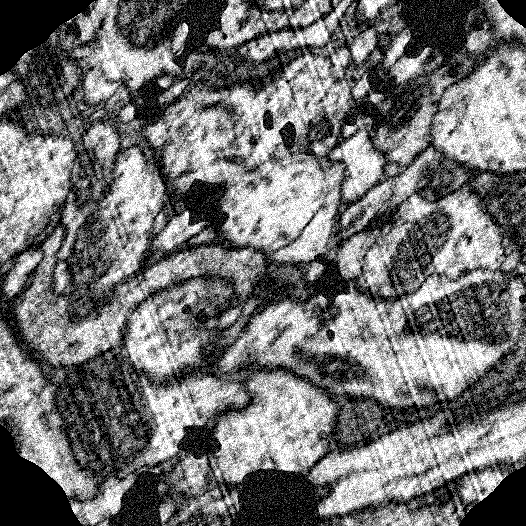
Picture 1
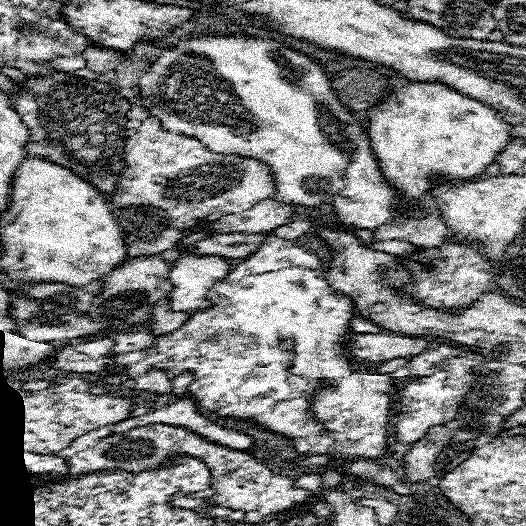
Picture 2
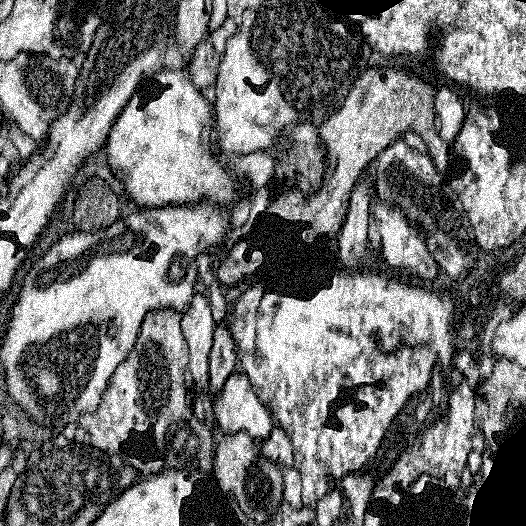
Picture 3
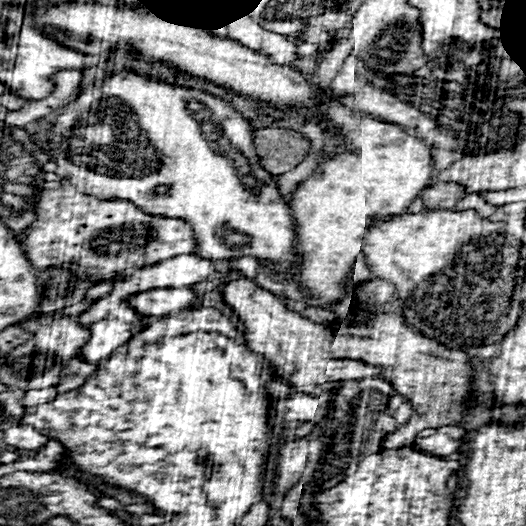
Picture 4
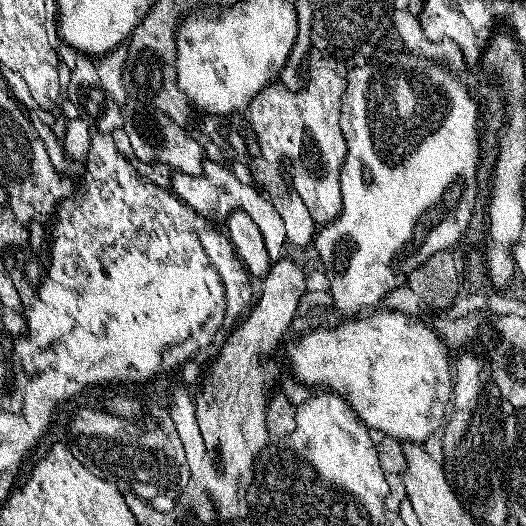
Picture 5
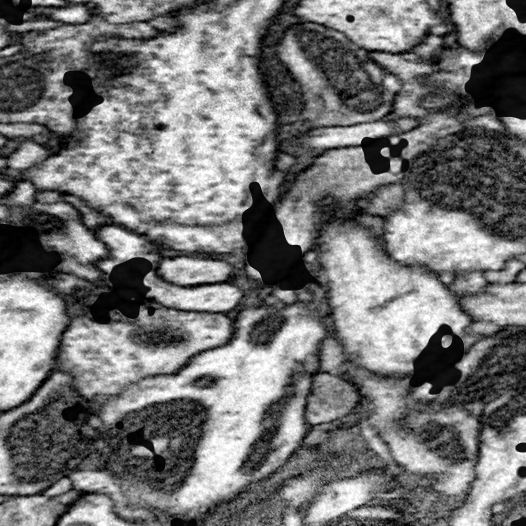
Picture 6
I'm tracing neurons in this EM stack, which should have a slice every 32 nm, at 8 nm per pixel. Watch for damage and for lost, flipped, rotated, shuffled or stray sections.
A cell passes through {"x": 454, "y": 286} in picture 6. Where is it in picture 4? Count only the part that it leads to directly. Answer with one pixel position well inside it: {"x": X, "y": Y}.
{"x": 446, "y": 197}

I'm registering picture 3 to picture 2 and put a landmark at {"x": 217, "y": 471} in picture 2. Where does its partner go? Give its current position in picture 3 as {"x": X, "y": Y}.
{"x": 424, "y": 465}

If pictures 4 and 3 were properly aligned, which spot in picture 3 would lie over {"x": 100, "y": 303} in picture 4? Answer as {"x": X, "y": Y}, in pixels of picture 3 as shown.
{"x": 214, "y": 413}

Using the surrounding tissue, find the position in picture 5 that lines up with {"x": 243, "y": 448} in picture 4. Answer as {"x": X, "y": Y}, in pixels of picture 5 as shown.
{"x": 127, "y": 355}

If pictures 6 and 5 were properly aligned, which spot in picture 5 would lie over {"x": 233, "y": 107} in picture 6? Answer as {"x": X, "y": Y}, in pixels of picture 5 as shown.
{"x": 117, "y": 348}

